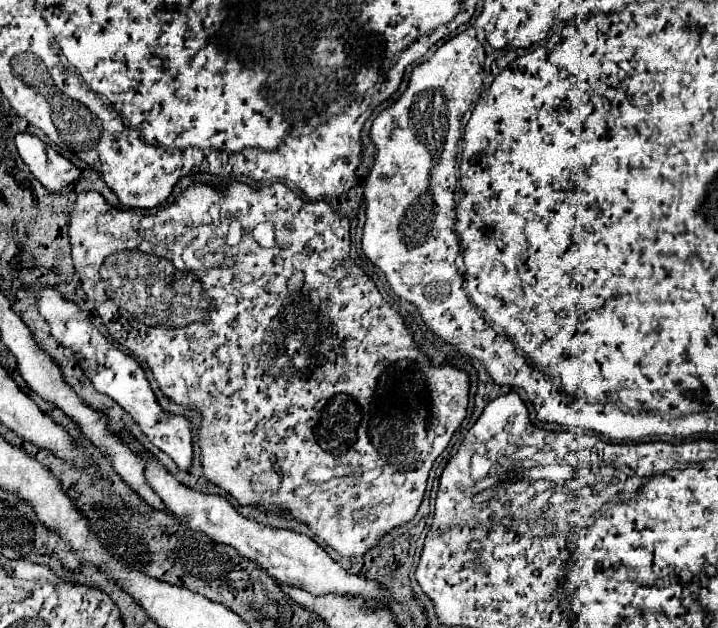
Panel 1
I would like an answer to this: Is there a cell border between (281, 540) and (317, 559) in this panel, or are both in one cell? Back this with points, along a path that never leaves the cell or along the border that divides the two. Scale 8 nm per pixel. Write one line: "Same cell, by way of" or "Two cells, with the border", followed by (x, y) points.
Same cell, by way of (296, 553)

